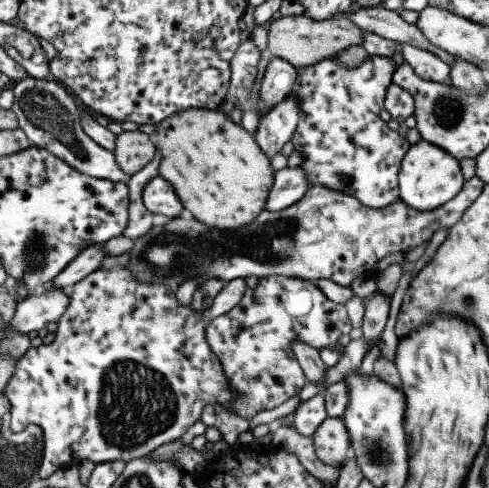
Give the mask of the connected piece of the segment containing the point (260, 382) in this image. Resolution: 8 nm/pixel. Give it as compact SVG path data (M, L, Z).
M280 275L258 278L255 287L247 288L235 308L207 321L205 330L207 343L215 353L215 357L219 359L223 375L227 377L227 381L231 381L231 389L237 393L231 402L222 406L227 411L237 413L238 417L250 421L261 411L283 405L287 399L298 395L307 383L307 377L291 348L291 341L303 341L317 350L325 347L334 348L339 337L349 334L351 329L345 304L331 301L314 282Z

